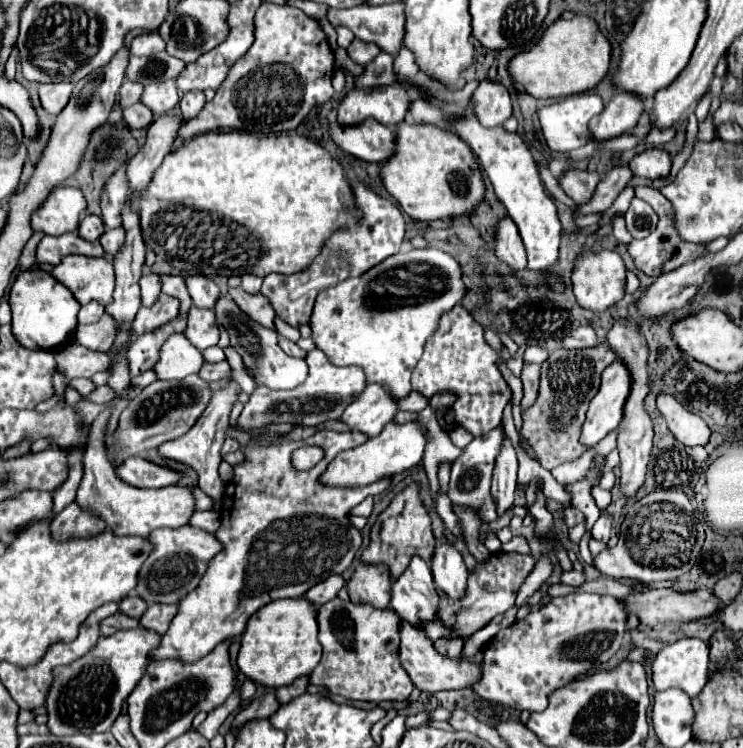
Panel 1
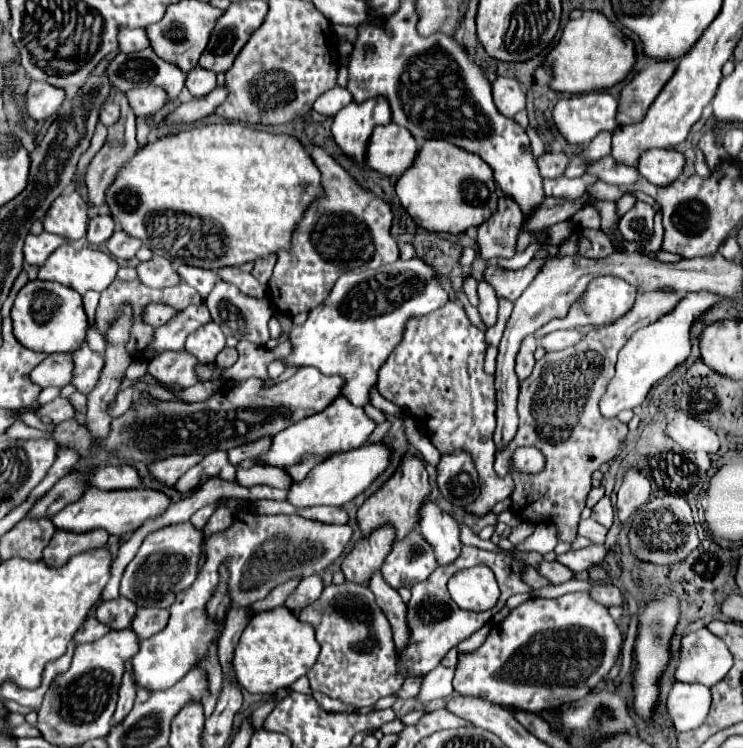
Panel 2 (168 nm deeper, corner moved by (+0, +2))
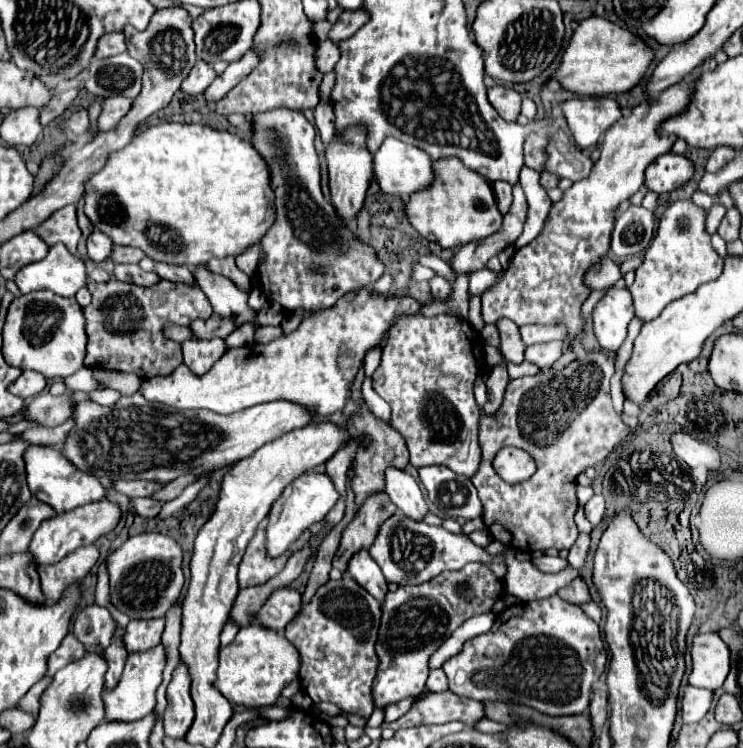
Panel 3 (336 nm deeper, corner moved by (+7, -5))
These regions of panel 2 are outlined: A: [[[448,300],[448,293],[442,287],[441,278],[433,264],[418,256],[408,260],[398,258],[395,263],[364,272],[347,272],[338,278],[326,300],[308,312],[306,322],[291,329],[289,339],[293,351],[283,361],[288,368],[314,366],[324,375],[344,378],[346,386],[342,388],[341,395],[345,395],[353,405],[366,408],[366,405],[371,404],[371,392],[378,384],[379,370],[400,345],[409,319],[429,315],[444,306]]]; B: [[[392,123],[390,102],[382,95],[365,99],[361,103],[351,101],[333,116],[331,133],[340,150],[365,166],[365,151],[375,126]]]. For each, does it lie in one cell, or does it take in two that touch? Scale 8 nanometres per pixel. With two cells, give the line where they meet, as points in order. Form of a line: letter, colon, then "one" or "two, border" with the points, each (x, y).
A: one
B: one

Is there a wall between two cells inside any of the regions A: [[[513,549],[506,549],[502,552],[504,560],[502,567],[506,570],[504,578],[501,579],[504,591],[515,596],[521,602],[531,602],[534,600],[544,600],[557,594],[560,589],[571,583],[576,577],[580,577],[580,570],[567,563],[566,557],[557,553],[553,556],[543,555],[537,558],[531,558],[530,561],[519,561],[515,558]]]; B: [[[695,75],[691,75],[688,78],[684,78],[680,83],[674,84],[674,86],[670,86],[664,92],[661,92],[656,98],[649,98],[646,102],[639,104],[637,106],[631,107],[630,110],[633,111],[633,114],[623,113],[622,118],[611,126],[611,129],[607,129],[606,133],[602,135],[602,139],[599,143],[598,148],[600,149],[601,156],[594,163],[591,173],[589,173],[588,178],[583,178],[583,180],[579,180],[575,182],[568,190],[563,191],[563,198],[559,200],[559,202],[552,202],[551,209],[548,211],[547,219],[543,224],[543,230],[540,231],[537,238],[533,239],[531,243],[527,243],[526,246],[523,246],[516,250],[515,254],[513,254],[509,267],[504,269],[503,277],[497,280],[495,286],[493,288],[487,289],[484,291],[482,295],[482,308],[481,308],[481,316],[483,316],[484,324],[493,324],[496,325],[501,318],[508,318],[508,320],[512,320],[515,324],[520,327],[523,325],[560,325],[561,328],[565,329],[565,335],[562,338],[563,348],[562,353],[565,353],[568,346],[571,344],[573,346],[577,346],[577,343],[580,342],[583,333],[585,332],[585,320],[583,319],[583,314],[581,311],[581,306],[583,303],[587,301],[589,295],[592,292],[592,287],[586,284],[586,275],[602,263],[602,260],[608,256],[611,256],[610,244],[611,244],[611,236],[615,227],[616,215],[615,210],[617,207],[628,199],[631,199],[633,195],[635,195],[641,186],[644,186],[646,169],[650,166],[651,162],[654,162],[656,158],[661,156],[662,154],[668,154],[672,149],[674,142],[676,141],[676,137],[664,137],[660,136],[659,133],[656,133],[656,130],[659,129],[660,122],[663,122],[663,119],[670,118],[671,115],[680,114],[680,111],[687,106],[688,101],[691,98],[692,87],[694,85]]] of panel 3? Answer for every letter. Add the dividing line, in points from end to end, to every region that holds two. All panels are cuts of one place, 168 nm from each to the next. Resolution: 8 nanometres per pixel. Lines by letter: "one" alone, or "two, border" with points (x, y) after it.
A: two, border (531, 561), (537, 569), (543, 572), (559, 571), (568, 564)
B: one

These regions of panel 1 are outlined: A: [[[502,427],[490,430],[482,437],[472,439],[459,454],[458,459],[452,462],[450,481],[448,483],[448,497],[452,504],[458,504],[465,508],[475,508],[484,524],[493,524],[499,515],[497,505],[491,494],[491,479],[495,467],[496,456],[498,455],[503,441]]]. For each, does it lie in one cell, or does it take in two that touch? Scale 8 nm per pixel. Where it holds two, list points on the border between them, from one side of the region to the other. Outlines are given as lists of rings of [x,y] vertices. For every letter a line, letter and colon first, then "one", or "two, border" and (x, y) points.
A: one

